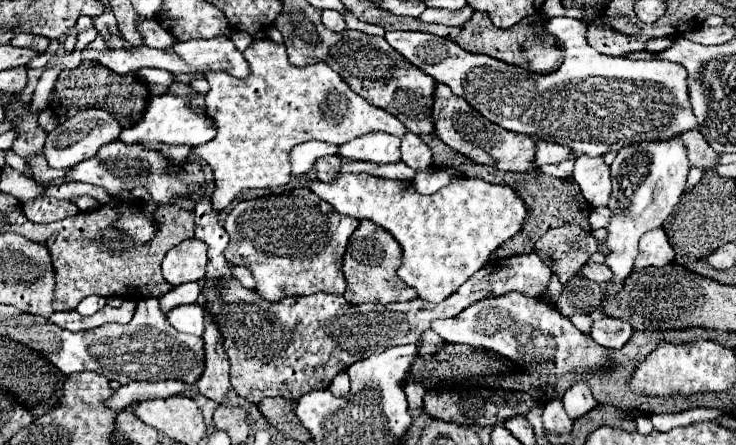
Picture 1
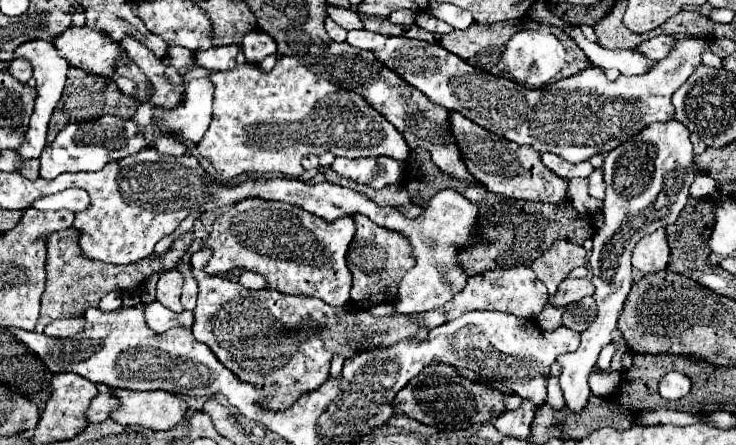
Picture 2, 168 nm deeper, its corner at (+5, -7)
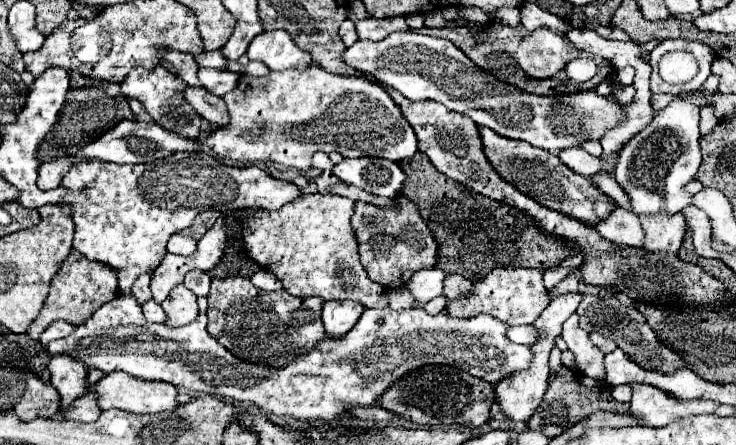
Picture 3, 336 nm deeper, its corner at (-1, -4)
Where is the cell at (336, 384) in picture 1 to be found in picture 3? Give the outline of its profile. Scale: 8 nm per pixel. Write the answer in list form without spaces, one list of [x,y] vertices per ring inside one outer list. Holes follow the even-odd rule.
[[[326,302],[322,308],[322,322],[326,326],[326,334],[332,338],[344,336],[344,332],[352,330],[352,326],[362,316],[364,306],[356,302]]]

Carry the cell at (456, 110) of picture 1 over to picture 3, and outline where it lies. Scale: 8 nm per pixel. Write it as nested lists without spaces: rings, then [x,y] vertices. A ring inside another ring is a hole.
[[[478,126],[478,132],[482,138],[484,154],[486,154],[488,162],[492,164],[492,168],[500,174],[500,178],[510,182],[514,188],[518,188],[522,194],[534,198],[542,206],[546,206],[550,210],[558,210],[558,212],[578,218],[578,220],[592,222],[592,224],[606,218],[616,208],[616,204],[602,190],[598,190],[588,178],[582,178],[580,174],[572,172],[568,166],[564,166],[558,160],[558,156],[550,154],[548,150],[534,148],[528,142],[508,140],[500,134],[494,134],[494,130],[490,130],[486,126]]]

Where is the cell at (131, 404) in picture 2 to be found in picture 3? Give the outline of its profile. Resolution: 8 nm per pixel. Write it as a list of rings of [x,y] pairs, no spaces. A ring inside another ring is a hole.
[[[124,372],[104,376],[94,390],[100,394],[100,410],[126,410],[134,414],[170,412],[178,406],[178,390],[168,382],[144,382]]]

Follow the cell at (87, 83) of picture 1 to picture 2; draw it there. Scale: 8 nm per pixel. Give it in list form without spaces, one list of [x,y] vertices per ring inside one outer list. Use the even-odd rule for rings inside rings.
[[[70,67],[68,69],[68,81],[66,81],[66,87],[64,87],[64,95],[60,97],[56,109],[54,109],[54,115],[50,119],[50,125],[48,125],[48,145],[56,139],[56,135],[70,123],[82,123],[82,121],[94,121],[102,115],[116,115],[116,117],[122,117],[122,119],[132,119],[134,113],[138,109],[138,101],[134,97],[128,97],[124,95],[116,83],[112,79],[106,79],[106,77],[96,77],[96,75],[90,75],[82,69],[74,69]]]

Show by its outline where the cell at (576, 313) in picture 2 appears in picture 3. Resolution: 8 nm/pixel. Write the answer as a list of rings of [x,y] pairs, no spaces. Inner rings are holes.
[[[602,292],[598,296],[588,294],[580,302],[576,314],[580,318],[580,328],[584,328],[586,332],[598,332],[598,334],[614,340],[642,368],[664,372],[664,374],[672,374],[678,368],[684,368],[684,362],[680,362],[680,356],[660,344],[660,340],[656,338],[656,334],[652,332],[652,328],[644,320],[644,316],[638,310],[632,308],[630,300],[622,302],[616,296],[608,296],[608,294],[602,294]]]

